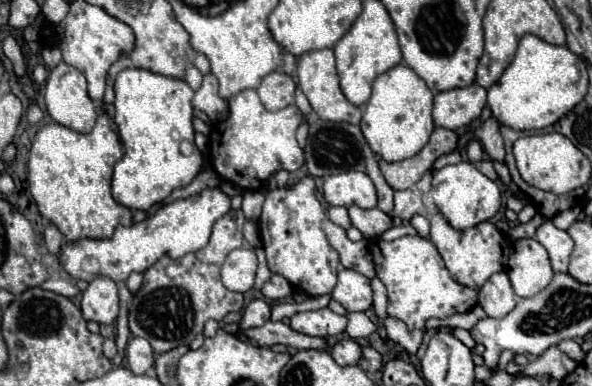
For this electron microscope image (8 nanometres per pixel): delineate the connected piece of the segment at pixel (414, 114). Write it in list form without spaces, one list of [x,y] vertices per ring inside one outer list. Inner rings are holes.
[[[404,64],[378,76],[372,84],[372,96],[364,106],[360,122],[360,130],[370,144],[370,150],[386,162],[400,162],[418,154],[434,130],[432,100],[434,94],[428,84]]]

